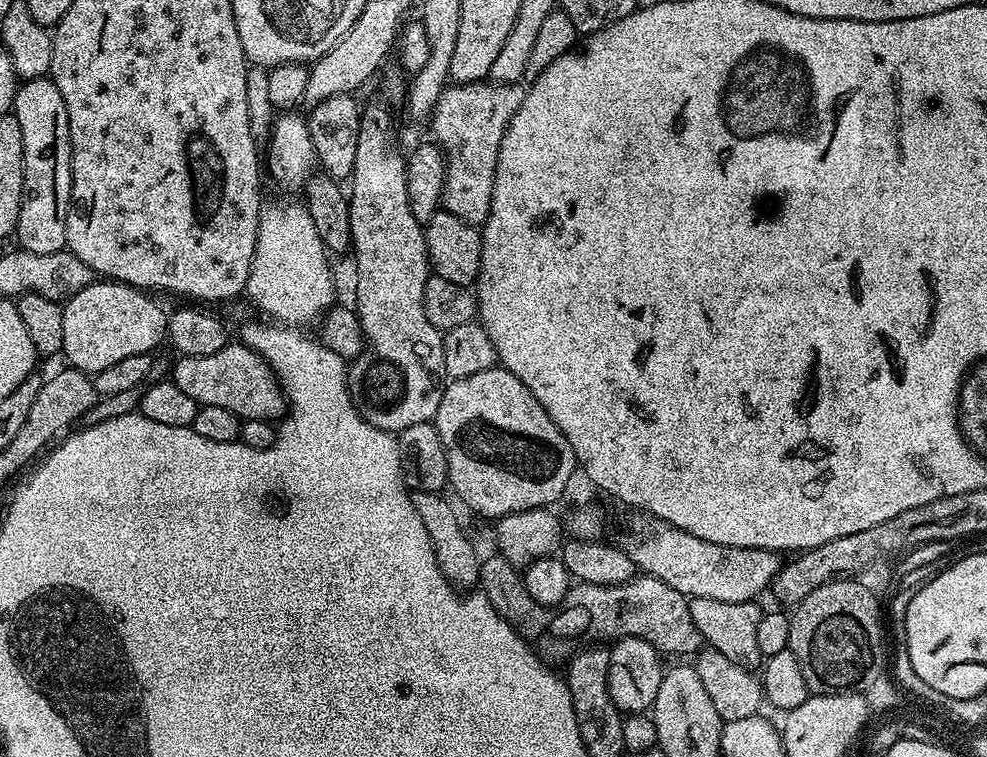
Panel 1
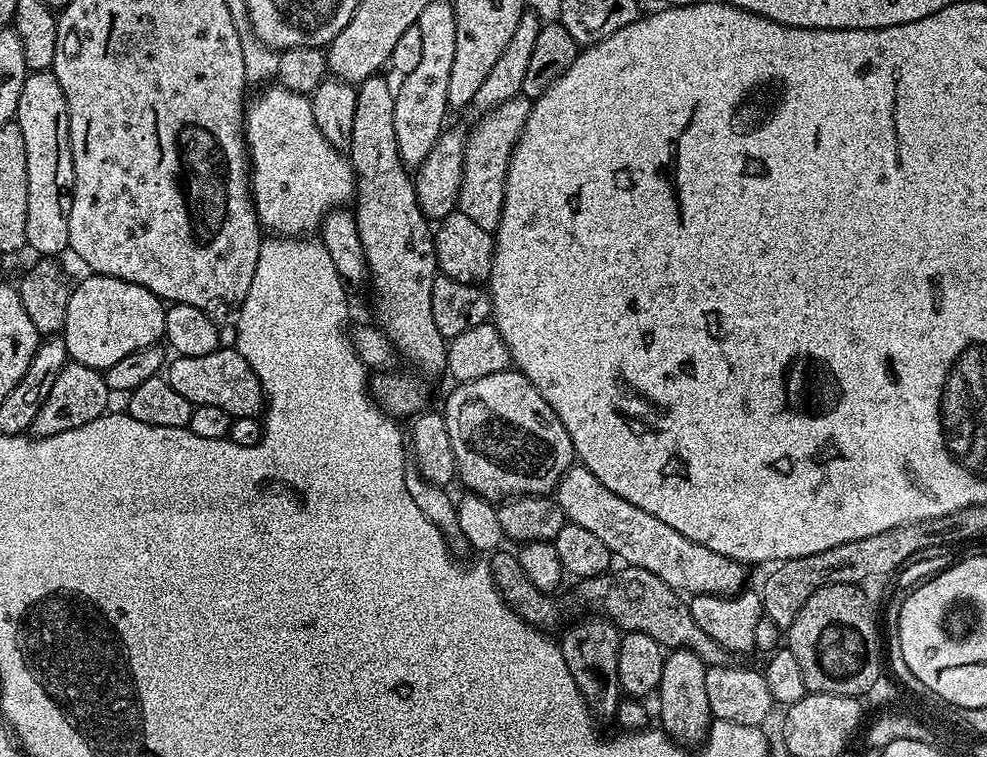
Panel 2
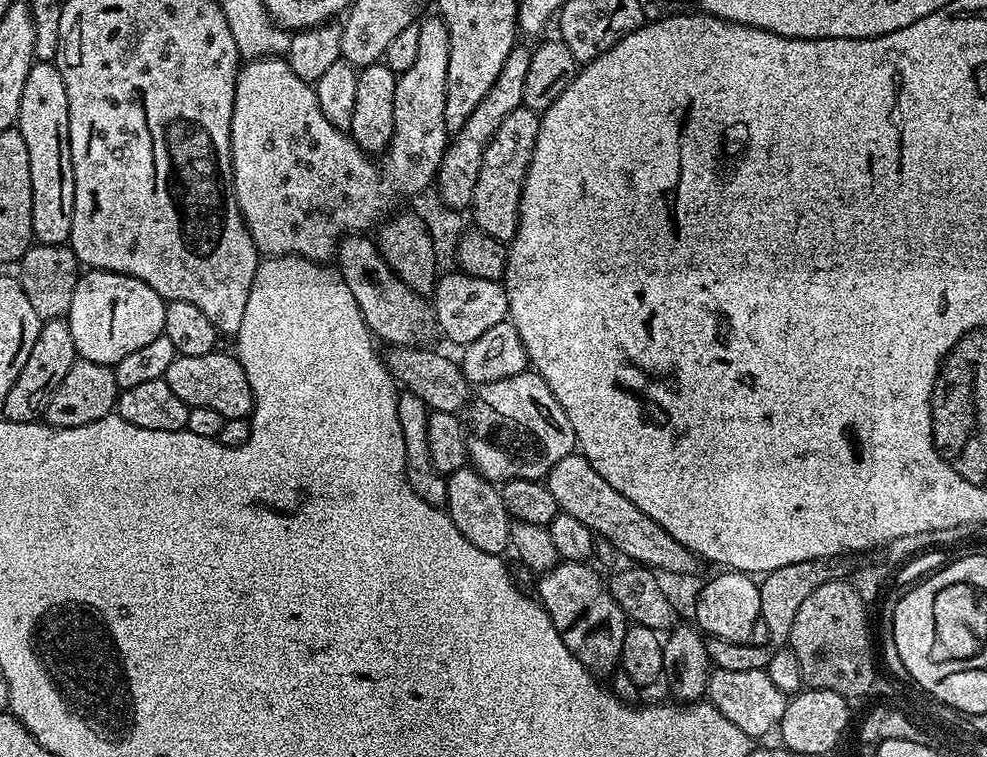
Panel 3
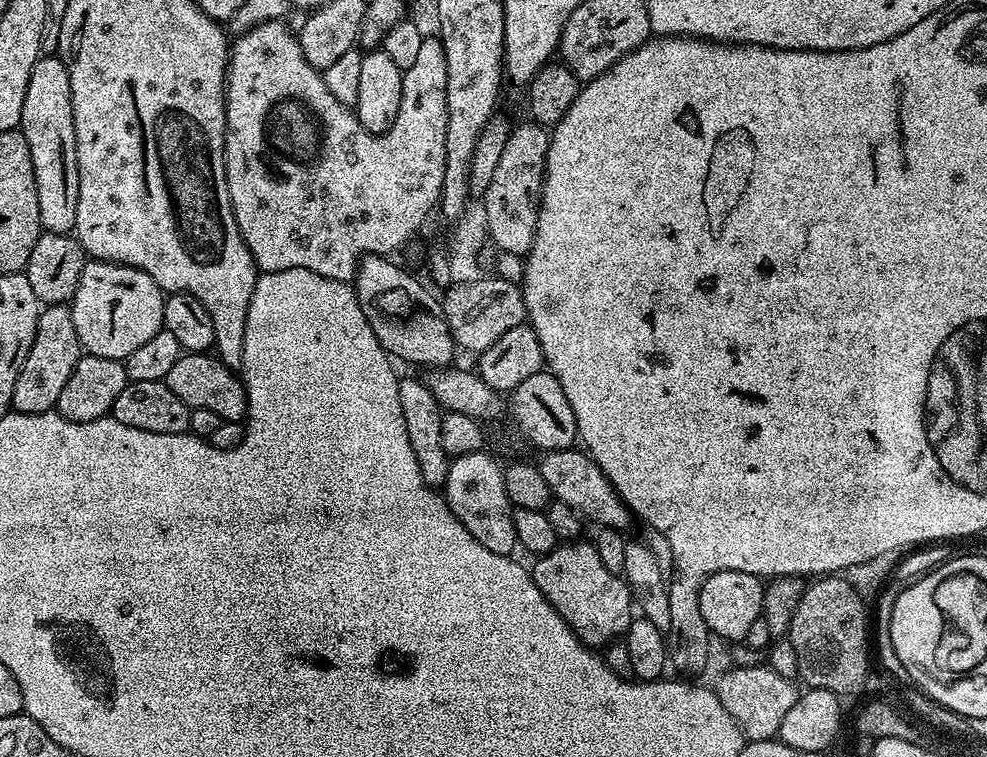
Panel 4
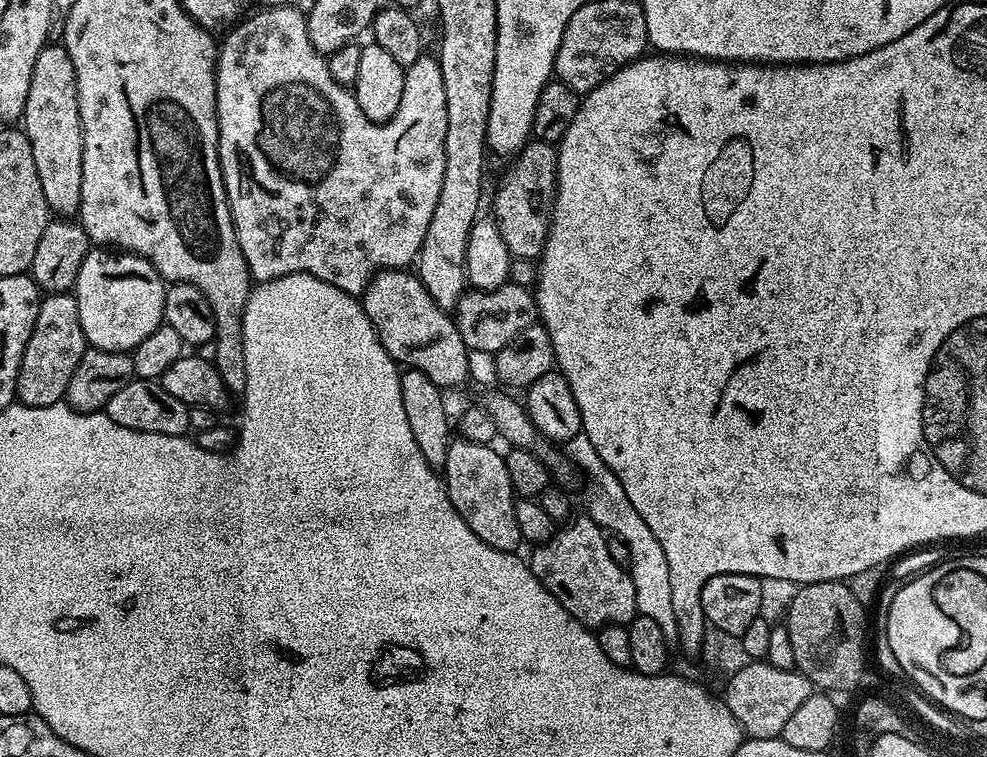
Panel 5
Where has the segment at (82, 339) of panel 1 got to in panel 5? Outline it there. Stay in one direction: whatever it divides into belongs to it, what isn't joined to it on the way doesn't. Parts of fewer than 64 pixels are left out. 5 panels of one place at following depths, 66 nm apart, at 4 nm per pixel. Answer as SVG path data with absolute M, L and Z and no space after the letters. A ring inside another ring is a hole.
M100 246L89 250L82 262L82 270L78 270L74 295L78 302L78 322L82 326L85 341L93 348L110 350L111 352L131 353L154 330L164 323L164 277L154 270L154 266L146 258L136 256L123 250L109 250Z

